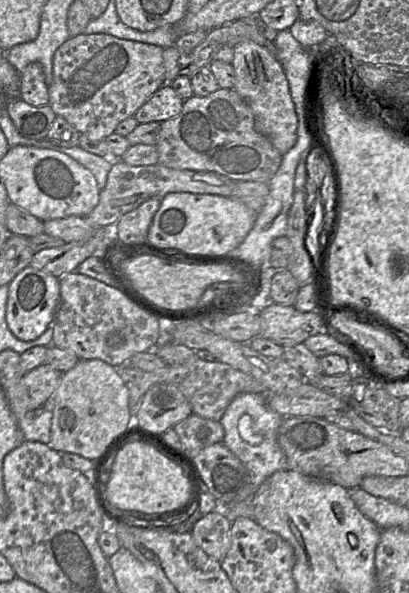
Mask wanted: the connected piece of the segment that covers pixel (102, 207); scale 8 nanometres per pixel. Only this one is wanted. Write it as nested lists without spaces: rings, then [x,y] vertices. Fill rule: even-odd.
[[[116,160],[116,161],[113,161],[113,165],[108,173],[106,186],[100,191],[99,202],[98,202],[97,206],[93,209],[93,211],[87,216],[87,219],[90,224],[92,224],[93,226],[96,226],[96,227],[114,227],[116,222],[124,214],[136,209],[143,202],[149,200],[149,199],[161,199],[162,200],[162,198],[165,195],[167,195],[168,193],[172,193],[172,192],[188,192],[188,193],[193,193],[193,194],[212,194],[212,195],[219,195],[219,196],[223,196],[223,197],[231,197],[231,192],[234,189],[235,181],[240,181],[240,180],[232,180],[226,176],[223,176],[223,175],[218,174],[216,172],[211,172],[211,171],[192,171],[192,170],[183,170],[183,169],[173,169],[173,168],[165,167],[160,164],[147,165],[147,166],[131,166],[131,165],[126,164],[122,160]]]

